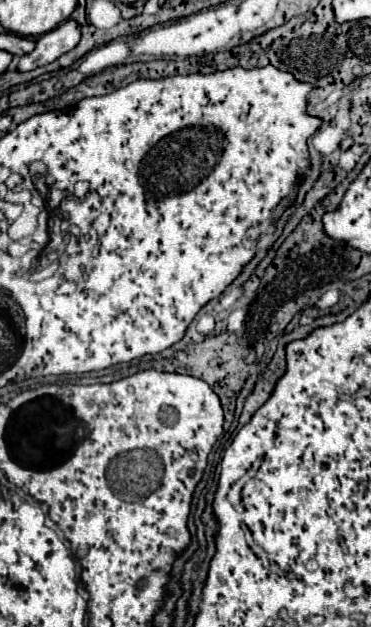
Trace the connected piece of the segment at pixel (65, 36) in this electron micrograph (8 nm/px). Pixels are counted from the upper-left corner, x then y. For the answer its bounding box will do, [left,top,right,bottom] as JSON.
[19,18,81,72]

